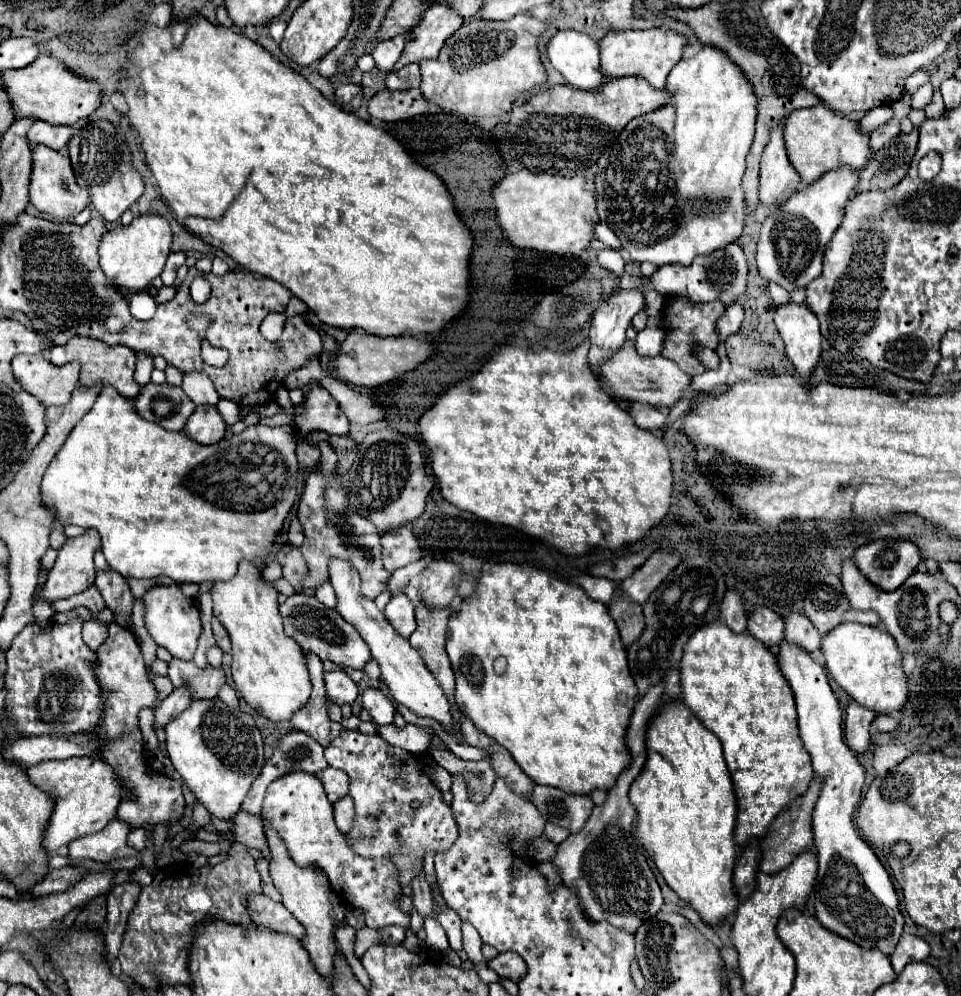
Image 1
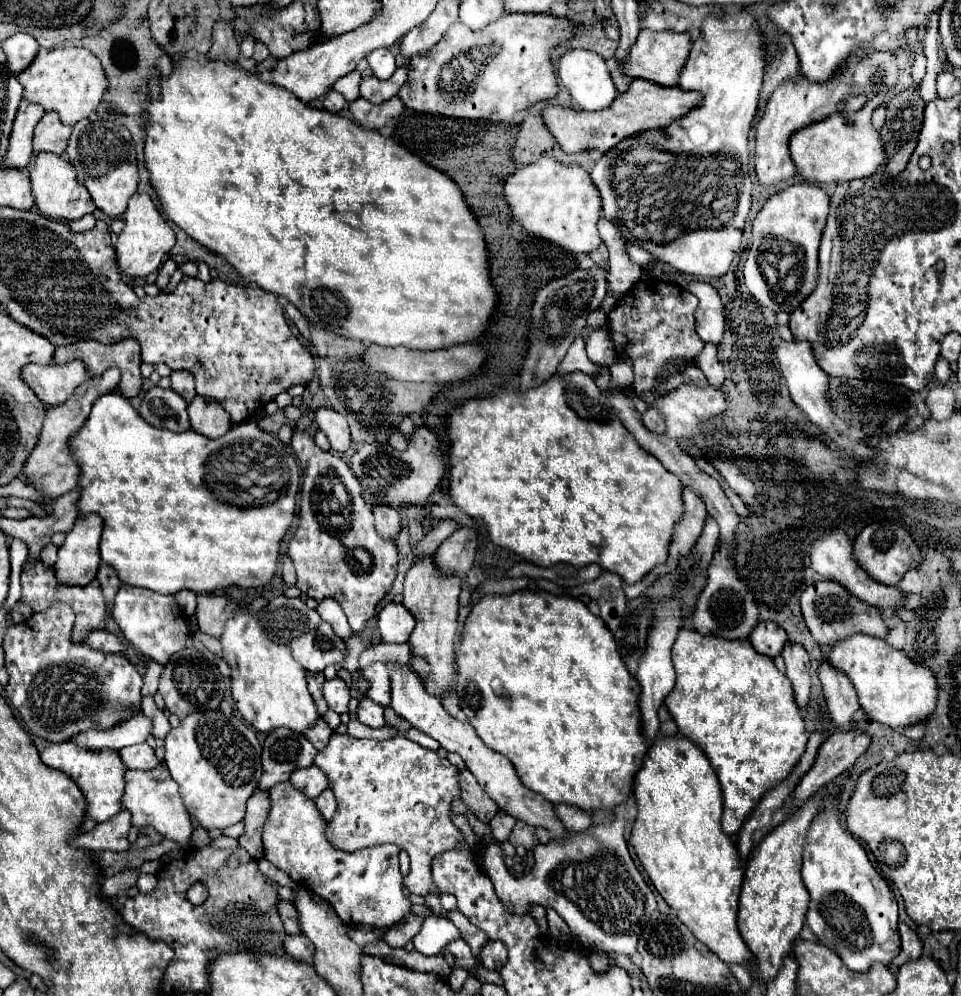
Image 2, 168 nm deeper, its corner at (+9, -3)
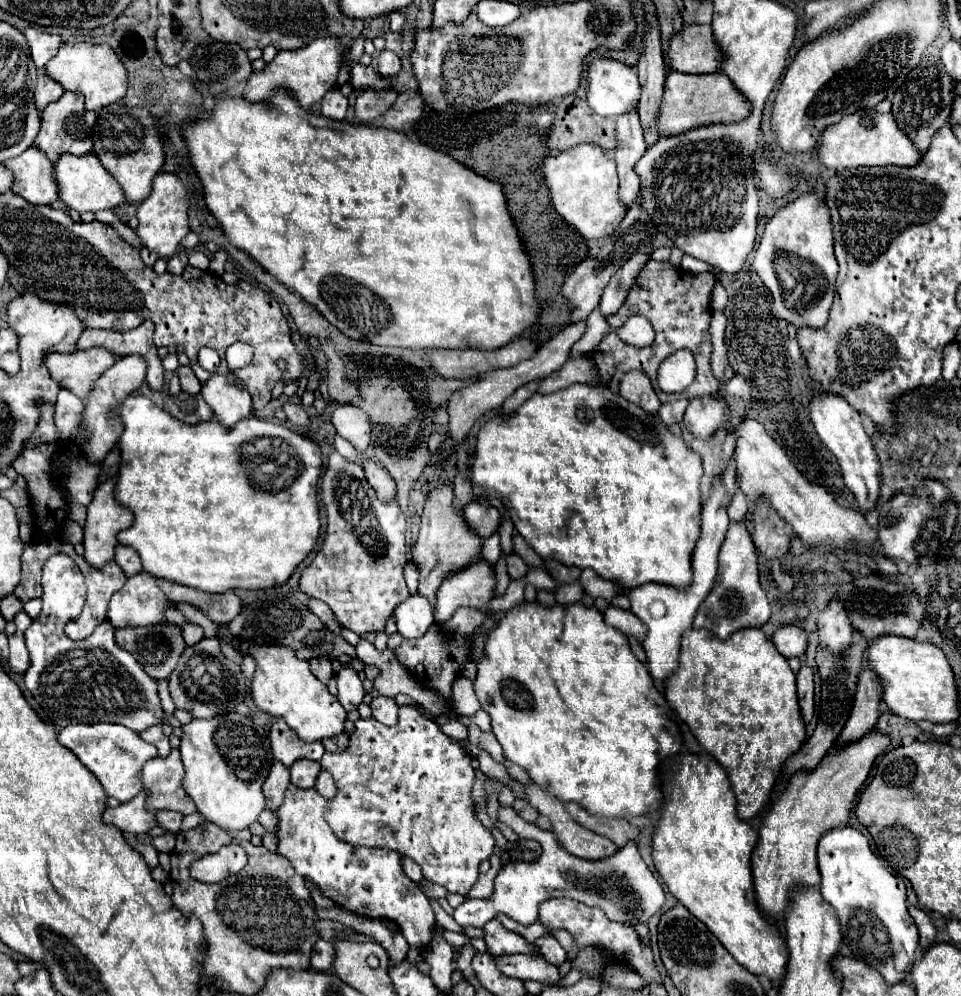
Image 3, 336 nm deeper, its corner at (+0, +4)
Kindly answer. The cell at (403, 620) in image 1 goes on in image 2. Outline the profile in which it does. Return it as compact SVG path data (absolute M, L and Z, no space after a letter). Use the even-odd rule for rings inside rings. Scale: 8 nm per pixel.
M389 601L379 613L379 633L385 643L407 643L413 627L415 619L401 603Z

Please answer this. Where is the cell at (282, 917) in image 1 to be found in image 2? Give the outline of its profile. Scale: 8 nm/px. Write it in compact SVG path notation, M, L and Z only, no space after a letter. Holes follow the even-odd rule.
M297 933L297 935L285 935L283 937L283 949L287 955L291 955L299 961L311 961L315 945L303 933Z

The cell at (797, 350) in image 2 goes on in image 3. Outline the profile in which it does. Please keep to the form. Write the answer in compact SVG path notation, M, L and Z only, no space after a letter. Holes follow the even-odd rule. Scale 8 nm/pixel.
M812 394L810 416L812 416L812 424L814 424L820 440L838 458L844 482L846 482L848 490L854 494L854 498L856 498L858 512L862 516L868 516L870 512L876 510L876 502L878 502L878 496L880 496L882 472L880 472L880 462L878 462L876 450L872 446L872 440L868 438L868 434L862 428L860 414L856 414L856 410L852 410L850 404L842 396Z

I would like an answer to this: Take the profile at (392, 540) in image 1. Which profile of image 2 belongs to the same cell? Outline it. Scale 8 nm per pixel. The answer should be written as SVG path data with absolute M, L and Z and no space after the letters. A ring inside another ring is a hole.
M375 507L373 517L375 517L375 529L377 529L379 537L395 541L401 531L401 525L403 525L399 513L393 507Z

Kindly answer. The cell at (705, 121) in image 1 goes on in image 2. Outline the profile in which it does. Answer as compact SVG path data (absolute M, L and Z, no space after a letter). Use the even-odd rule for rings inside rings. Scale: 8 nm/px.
M739 11L723 19L715 15L707 17L701 25L699 37L693 41L685 65L681 67L677 83L683 91L701 93L701 103L669 127L647 129L625 137L623 143L609 149L593 165L591 179L601 195L601 217L613 221L629 243L649 251L657 263L665 263L695 277L721 277L727 273L741 245L741 229L751 209L753 183L749 173L743 169L743 163L747 165L749 161L747 141L757 113L763 69L763 33L753 25L753 17L747 11Z

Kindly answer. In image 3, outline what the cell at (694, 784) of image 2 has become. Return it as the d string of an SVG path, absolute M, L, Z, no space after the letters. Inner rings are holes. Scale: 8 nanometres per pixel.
M680 754L666 762L662 768L662 780L666 802L654 832L652 858L668 890L710 928L710 932L722 942L738 964L748 968L754 976L782 980L788 964L788 948L782 938L782 928L778 928L778 924L772 922L762 908L758 908L752 880L750 856L758 844L758 832L738 818L736 796L724 768L720 768L710 756Z

